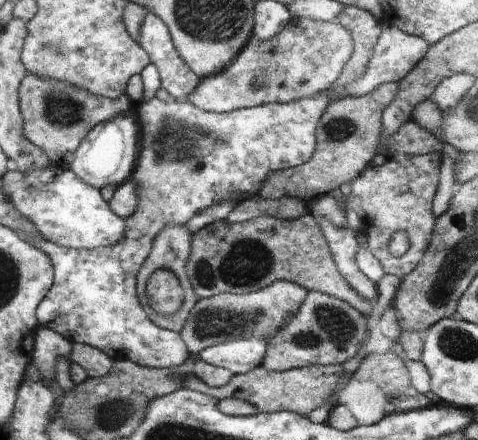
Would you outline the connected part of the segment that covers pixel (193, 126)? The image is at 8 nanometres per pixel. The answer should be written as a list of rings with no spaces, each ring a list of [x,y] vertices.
[[[382,21],[381,38],[375,46],[368,72],[359,81],[350,83],[341,95],[331,86],[326,91],[319,91],[314,97],[305,97],[292,103],[269,103],[248,109],[235,109],[228,113],[204,111],[189,102],[187,97],[171,97],[165,101],[155,97],[135,105],[143,133],[138,168],[132,174],[132,183],[138,196],[137,208],[125,219],[125,233],[115,244],[92,249],[60,247],[45,239],[34,244],[49,255],[54,270],[53,286],[37,307],[37,320],[41,327],[54,330],[72,343],[83,343],[102,350],[113,361],[126,358],[144,367],[166,369],[189,360],[191,352],[182,335],[158,327],[149,320],[137,296],[136,276],[158,234],[168,225],[184,226],[192,217],[215,205],[259,196],[260,189],[272,173],[301,166],[314,156],[318,145],[317,126],[331,103],[343,97],[364,95],[389,81],[399,82],[421,62],[429,48],[430,44],[426,39],[405,34],[399,25]]]

